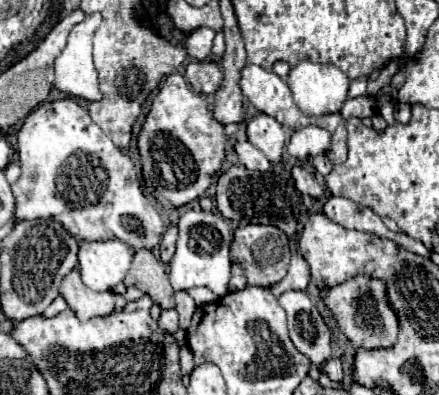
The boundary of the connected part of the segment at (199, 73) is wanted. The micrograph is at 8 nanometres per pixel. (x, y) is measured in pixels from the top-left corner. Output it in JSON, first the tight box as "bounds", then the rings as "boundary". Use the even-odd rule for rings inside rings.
{"bounds":[184,60,224,94],"boundary":[[[190,60],[184,76],[190,82],[190,86],[194,88],[194,92],[198,92],[198,94],[214,94],[224,80],[224,72],[222,72],[220,64],[198,62],[198,60]]]}

